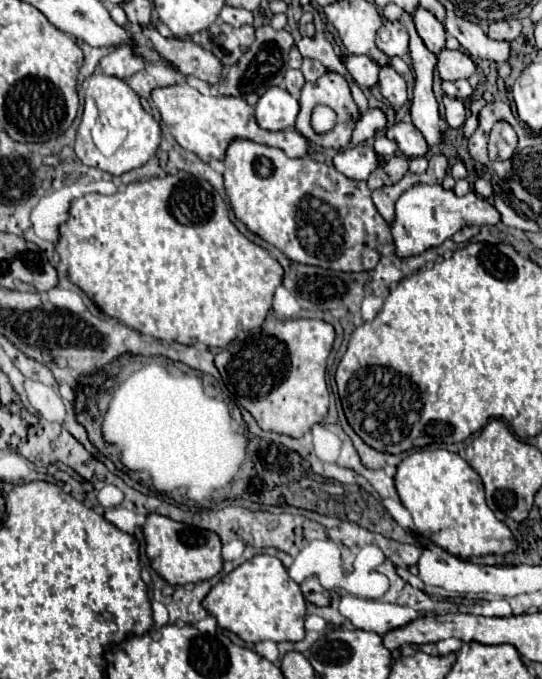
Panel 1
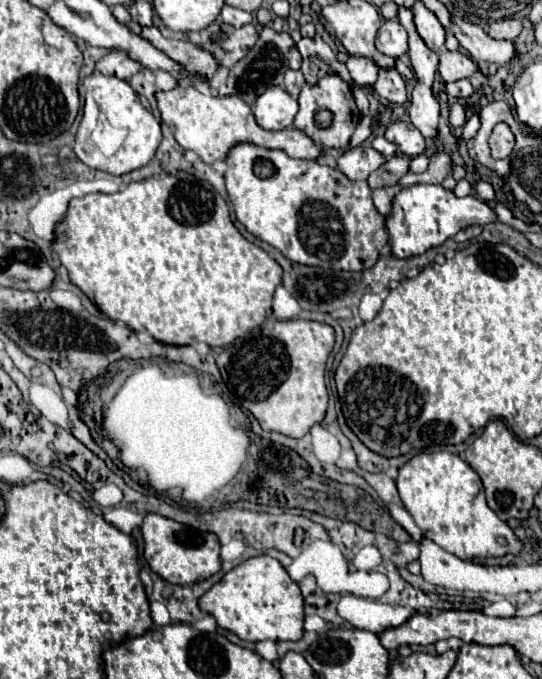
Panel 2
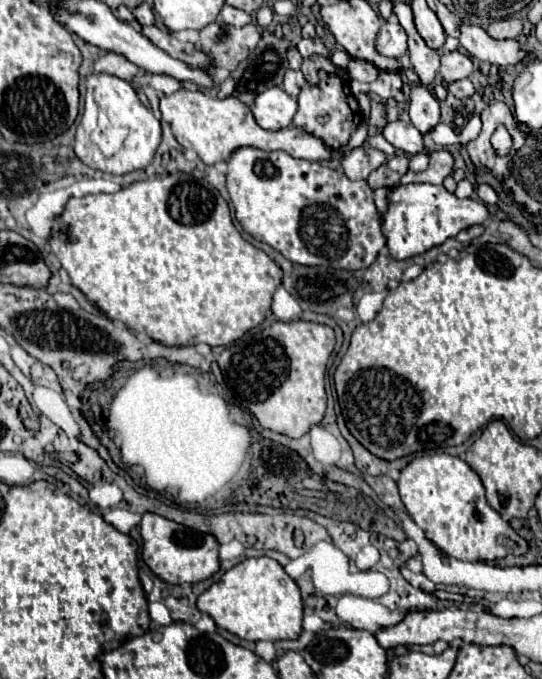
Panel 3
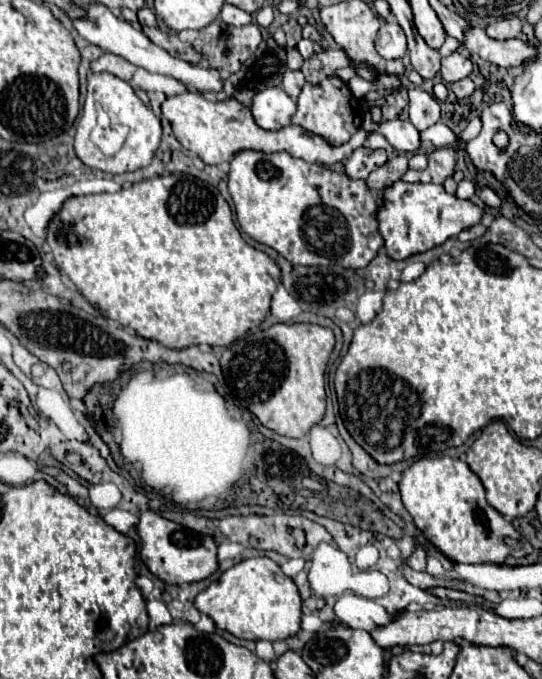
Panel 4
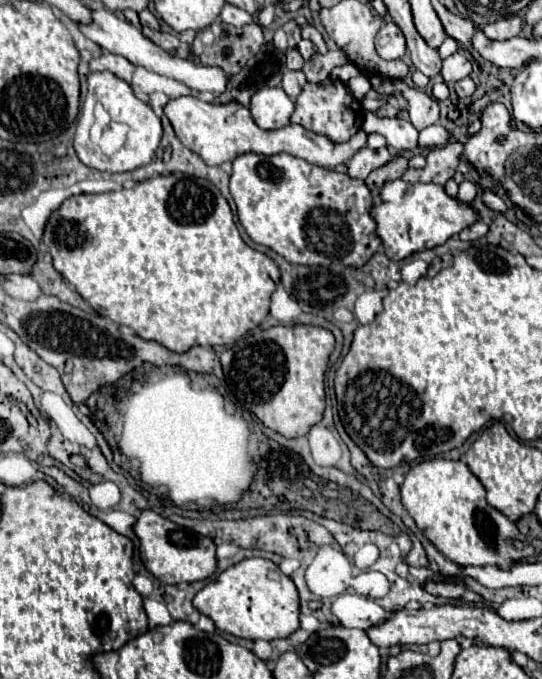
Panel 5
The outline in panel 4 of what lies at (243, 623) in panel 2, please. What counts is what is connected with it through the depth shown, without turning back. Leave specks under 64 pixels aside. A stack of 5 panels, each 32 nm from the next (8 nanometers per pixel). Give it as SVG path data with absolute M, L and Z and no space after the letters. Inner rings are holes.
M248 558L238 562L236 566L232 566L230 570L226 570L220 580L212 582L204 592L200 592L196 596L194 606L210 616L218 628L228 630L230 634L234 634L236 638L244 638L244 640L284 640L294 636L300 630L300 618L302 618L302 600L298 594L298 586L294 584L292 578L288 578L282 568L270 560L270 558Z

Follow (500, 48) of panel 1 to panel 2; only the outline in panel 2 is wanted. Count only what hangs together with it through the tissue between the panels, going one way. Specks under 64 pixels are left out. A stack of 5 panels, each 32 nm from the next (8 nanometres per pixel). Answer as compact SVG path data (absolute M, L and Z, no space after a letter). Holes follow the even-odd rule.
M452 16L450 32L458 38L460 46L466 48L474 60L486 60L486 62L494 62L494 64L504 66L516 56L512 42L494 40L478 24L466 22L458 16Z

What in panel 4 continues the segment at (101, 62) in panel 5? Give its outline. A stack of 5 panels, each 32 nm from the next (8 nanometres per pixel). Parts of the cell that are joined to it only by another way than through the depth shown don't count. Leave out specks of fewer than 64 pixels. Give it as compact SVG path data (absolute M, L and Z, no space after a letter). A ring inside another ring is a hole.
M104 52L98 60L92 62L92 72L110 72L122 80L130 80L136 72L136 66L130 64L128 60L124 60L122 56Z

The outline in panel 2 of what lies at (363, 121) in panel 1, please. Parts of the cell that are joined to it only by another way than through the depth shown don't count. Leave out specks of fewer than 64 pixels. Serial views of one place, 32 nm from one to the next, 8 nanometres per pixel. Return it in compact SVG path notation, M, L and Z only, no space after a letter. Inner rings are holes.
M370 114L364 116L364 118L360 120L360 124L356 126L352 138L350 138L350 146L360 146L362 142L366 142L366 138L372 134L372 128L374 128L376 122L378 122L376 116L370 116Z

